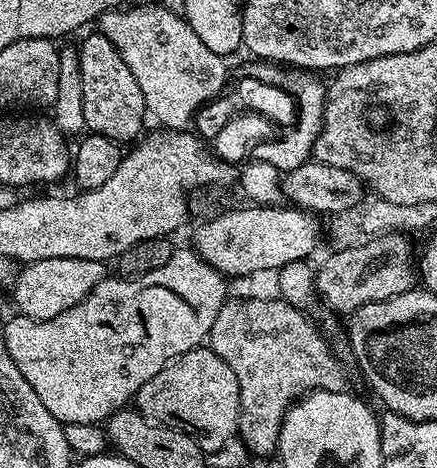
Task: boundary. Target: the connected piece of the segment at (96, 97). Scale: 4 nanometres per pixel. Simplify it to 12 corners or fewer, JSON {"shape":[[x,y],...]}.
{"shape":[[79,42],[85,130],[132,143],[147,122],[143,91],[119,48]]}

